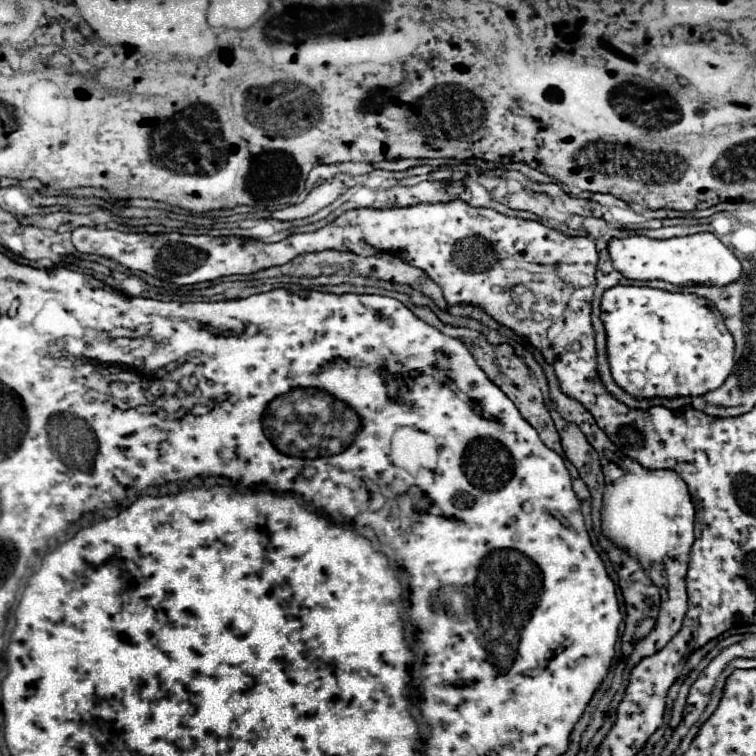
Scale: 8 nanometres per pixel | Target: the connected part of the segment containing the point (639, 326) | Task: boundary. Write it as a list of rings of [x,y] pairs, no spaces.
[[[615,285],[605,291],[601,301],[601,319],[607,331],[607,351],[613,379],[633,397],[693,397],[705,395],[723,385],[733,371],[735,341],[723,323],[723,315],[715,305],[695,293],[669,293],[663,289]]]

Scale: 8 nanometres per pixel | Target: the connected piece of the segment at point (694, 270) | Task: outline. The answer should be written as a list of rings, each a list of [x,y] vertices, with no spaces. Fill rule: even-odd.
[[[697,233],[673,239],[649,239],[645,235],[629,235],[625,239],[609,239],[609,257],[613,267],[627,279],[651,281],[663,279],[675,285],[727,285],[741,277],[741,263],[729,247],[725,247],[713,233]]]

